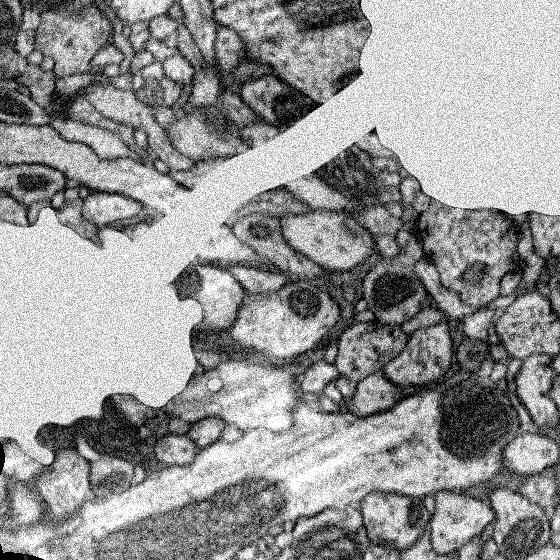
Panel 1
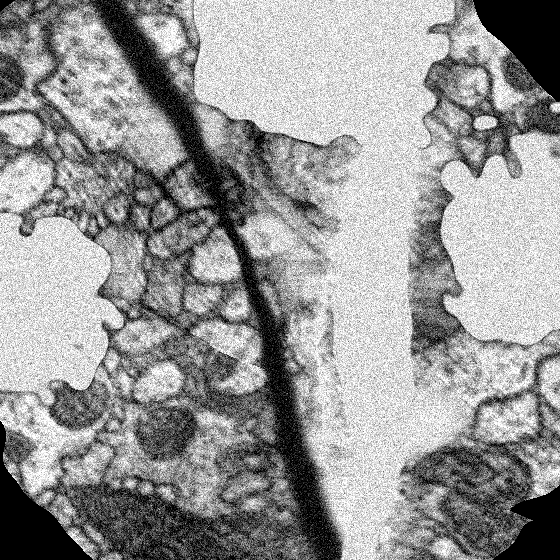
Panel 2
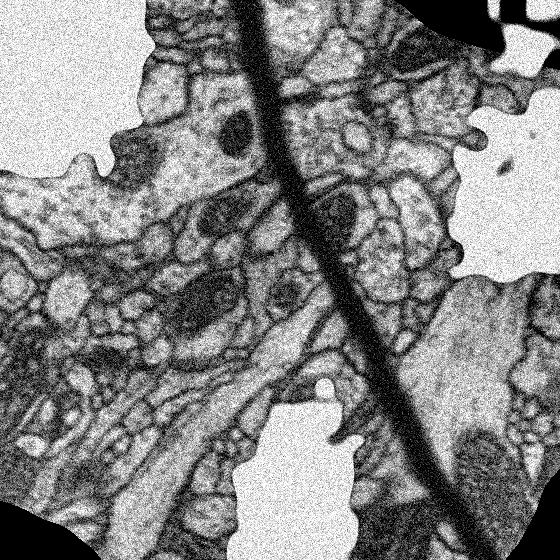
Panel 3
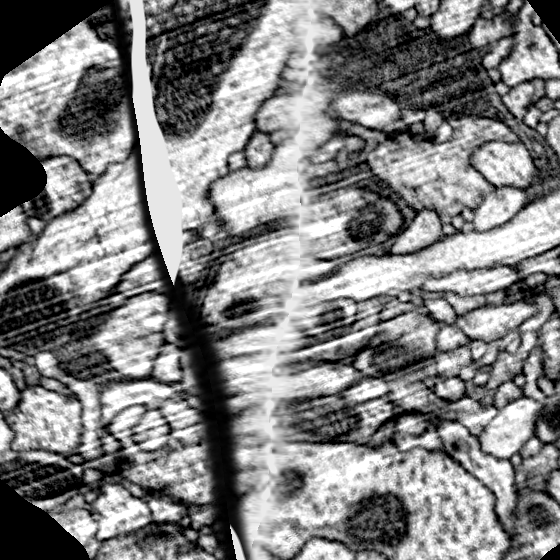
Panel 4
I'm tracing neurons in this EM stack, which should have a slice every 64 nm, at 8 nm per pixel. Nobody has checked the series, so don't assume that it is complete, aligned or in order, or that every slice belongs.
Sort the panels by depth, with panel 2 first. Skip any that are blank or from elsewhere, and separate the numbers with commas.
2, 1, 4, 3

